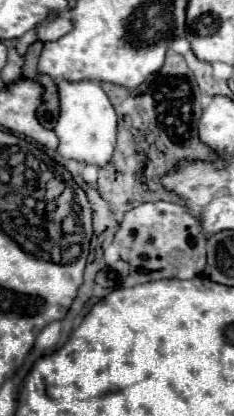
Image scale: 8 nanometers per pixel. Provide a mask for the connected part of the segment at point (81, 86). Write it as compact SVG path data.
M58 81L60 93L60 117L54 127L60 143L56 153L64 159L74 159L82 165L96 165L104 167L112 161L112 151L116 147L116 111L110 105L106 93L102 91L100 83L96 81Z

